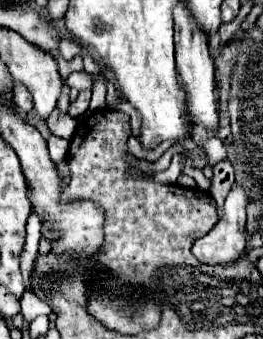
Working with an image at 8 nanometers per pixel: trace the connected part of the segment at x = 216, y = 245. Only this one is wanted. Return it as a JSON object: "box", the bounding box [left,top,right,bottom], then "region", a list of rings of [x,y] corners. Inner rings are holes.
{"box":[191,183,247,267],"region":[[[235,183],[225,197],[223,215],[215,227],[191,247],[191,253],[201,263],[229,267],[239,261],[245,251],[245,205],[247,193]]]}

